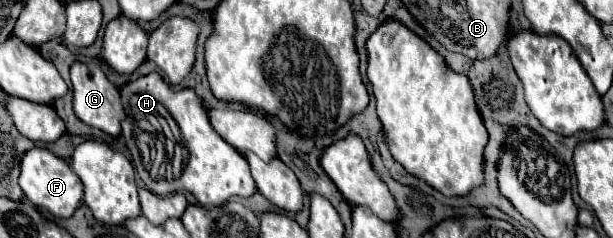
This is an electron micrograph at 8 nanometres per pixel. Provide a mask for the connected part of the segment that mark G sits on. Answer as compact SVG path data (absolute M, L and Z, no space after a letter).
M74 62L70 68L70 80L72 80L76 116L92 128L98 128L110 136L118 136L120 134L120 122L124 120L124 108L120 102L118 88L92 62Z

